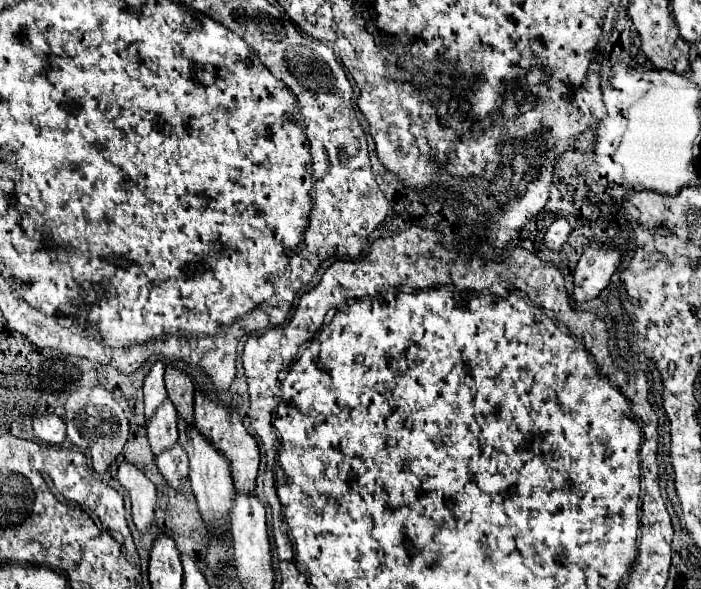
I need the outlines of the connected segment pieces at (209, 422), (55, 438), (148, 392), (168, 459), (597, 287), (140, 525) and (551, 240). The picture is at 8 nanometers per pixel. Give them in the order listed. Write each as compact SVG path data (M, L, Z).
M195 392L195 428L229 460L235 490L255 492L257 470L259 470L259 448L257 448L255 438L245 430L237 410L225 404L211 402L209 398L205 398L203 392Z
M43 414L35 418L33 430L45 444L61 444L65 440L65 422L55 414Z
M155 362L153 368L149 370L145 384L143 384L143 394L145 394L145 420L149 420L155 414L155 408L167 400L167 390L163 384L163 374L165 366L163 362Z
M179 444L157 456L157 468L163 474L163 478L169 482L169 486L175 490L179 490L189 480L187 476L189 460Z
M591 246L583 252L573 272L573 300L587 302L599 296L599 292L611 282L613 272L621 262L621 252L611 246Z
M125 460L119 464L117 478L131 496L133 524L141 534L145 534L151 528L151 522L155 518L155 500L157 500L155 484L139 468L135 468Z
M559 218L559 220L555 220L555 222L549 226L549 232L545 234L545 246L547 246L549 250L559 252L561 246L565 244L567 236L569 236L569 224L567 224L563 218Z

